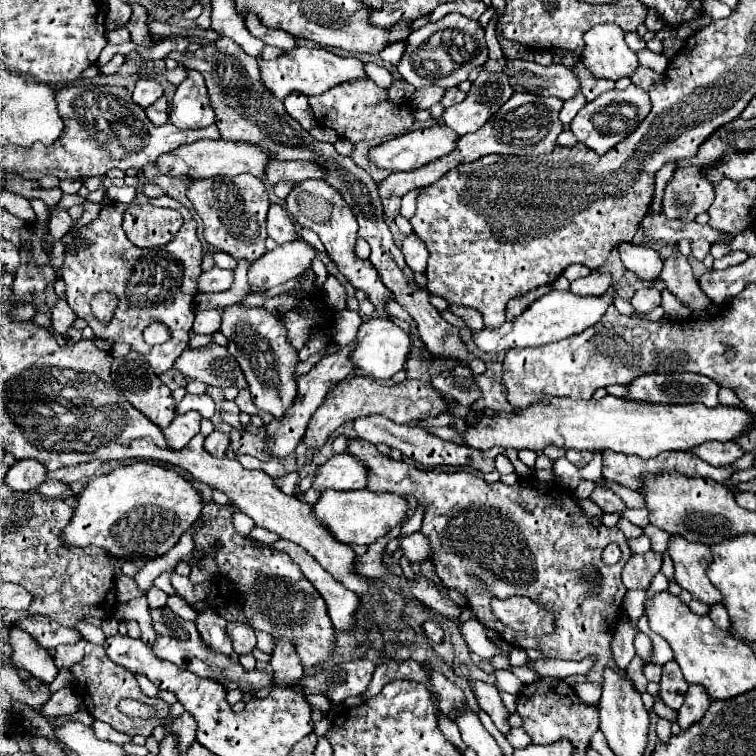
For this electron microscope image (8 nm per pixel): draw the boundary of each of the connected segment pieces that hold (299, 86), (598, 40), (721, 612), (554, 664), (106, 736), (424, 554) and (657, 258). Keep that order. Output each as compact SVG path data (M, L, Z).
M294 48L294 50L284 52L280 58L270 60L270 62L258 60L258 66L260 66L260 76L262 76L264 86L280 102L284 102L290 94L302 94L306 98L320 96L322 92L326 92L342 82L366 76L364 64L358 58L336 56L334 52L330 52L326 48Z
M598 24L584 34L586 48L582 64L596 76L618 80L636 72L638 58L624 42L624 32L616 24Z
M712 604L708 616L710 616L712 622L714 622L716 626L720 626L722 630L728 630L728 628L730 628L730 616L728 616L728 612L726 612L726 608L724 608L722 604Z
M588 657L582 661L545 658L532 660L528 667L540 677L553 677L564 680L573 674L585 675L594 665L595 658Z
M94 720L92 728L94 728L94 732L96 732L102 740L108 740L118 745L123 745L126 744L126 742L130 742L130 736L126 736L126 734L118 732L118 730L113 729L110 724L106 724L106 722Z
M414 532L410 536L400 538L400 550L410 562L424 562L430 556L430 546L424 534Z
M620 244L620 258L624 266L638 276L638 280L646 284L654 284L664 268L664 258L648 246L634 246L634 244Z

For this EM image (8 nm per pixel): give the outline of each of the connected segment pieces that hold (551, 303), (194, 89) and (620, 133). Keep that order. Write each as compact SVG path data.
M612 288L604 296L574 296L572 292L558 292L552 290L550 294L538 298L530 304L520 316L514 320L506 320L500 328L482 328L480 332L472 332L474 344L482 352L504 352L510 348L526 348L526 346L542 346L548 342L558 342L562 338L568 338L572 334L578 334L590 326L594 326L606 312L606 308L612 304Z
M188 70L188 78L176 88L170 106L170 122L180 130L200 130L216 122L200 72Z
M628 86L626 90L610 90L600 94L596 100L588 102L572 120L570 130L576 134L578 142L592 148L596 154L606 154L610 148L620 144L650 112L650 98L638 86Z

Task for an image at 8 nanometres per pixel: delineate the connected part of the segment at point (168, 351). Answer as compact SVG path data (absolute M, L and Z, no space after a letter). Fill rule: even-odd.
M108 202L96 220L78 230L72 230L72 242L64 250L64 264L60 274L66 284L66 300L76 316L84 318L98 338L130 344L132 350L144 354L154 374L160 376L174 366L176 358L184 352L190 340L188 332L194 322L194 298L200 292L198 278L202 274L202 244L196 236L196 222L190 210L180 206L184 224L174 240L170 240L170 244L164 244L162 248L134 246L122 230L122 216L128 206L130 204ZM78 242L84 242L84 246L78 248ZM98 292L110 292L118 298L110 322L100 324L92 314L90 302ZM152 322L164 322L170 326L172 338L166 344L148 346L144 342L142 332Z

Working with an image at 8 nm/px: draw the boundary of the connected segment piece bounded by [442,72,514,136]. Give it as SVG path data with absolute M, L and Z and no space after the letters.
M480 72L462 104L446 108L442 118L458 136L476 132L514 94L506 74Z

